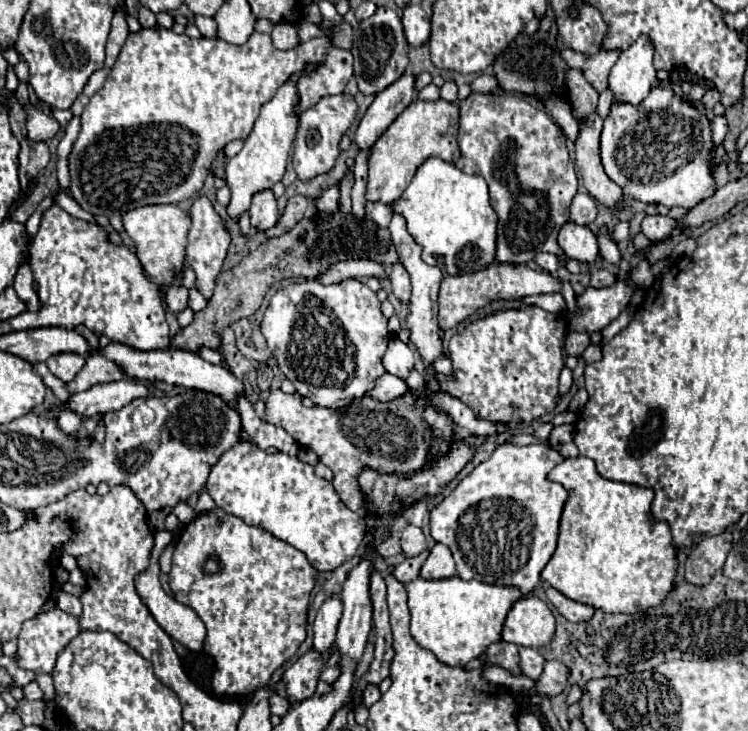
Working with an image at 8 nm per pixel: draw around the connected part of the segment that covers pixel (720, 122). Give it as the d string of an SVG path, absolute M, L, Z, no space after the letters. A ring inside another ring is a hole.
M716 116L714 118L714 124L712 124L712 140L714 143L713 150L716 149L716 146L722 144L724 136L728 132L728 126L726 126L726 118L724 116Z

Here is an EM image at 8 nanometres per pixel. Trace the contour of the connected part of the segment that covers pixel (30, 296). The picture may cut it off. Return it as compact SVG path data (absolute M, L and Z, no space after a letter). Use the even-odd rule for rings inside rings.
M22 264L16 278L14 278L14 284L12 288L16 290L18 298L26 304L26 308L30 312L36 312L40 308L40 302L38 302L38 294L34 290L34 280L32 280L32 270L28 264Z

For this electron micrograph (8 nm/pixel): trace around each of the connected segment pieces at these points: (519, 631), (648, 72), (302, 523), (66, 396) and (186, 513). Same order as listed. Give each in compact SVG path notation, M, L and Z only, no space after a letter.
M528 594L514 602L504 620L502 630L504 642L540 648L546 646L552 640L552 636L554 636L554 616L540 598Z
M640 36L628 50L620 54L608 78L616 102L638 106L648 96L656 82L652 52L654 50L650 40L646 36Z
M236 442L212 466L206 490L218 508L288 542L320 572L342 566L364 540L364 518L338 498L332 482L316 476L314 466L284 452L266 454L250 442Z
M38 362L38 364L34 364L34 370L38 370L38 374L42 374L42 378L44 378L44 384L56 394L56 398L58 400L62 400L62 402L68 402L70 400L70 392L68 392L68 386L60 380L60 378L54 378L54 374L50 374L50 370L46 368L46 364L44 362Z
M178 502L178 504L172 508L172 512L178 516L178 520L180 520L182 524L188 524L188 522L192 522L192 518L196 516L194 508L192 508L188 502Z

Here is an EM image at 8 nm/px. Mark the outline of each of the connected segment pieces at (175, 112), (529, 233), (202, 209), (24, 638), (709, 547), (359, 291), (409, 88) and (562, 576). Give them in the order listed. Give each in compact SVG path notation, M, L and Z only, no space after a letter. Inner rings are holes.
M150 28L150 30L140 30L138 34L130 34L126 44L122 46L122 52L116 60L116 64L112 66L112 72L108 74L104 86L90 98L90 102L86 104L84 112L82 112L82 128L80 128L80 134L72 146L72 152L68 154L68 168L70 168L70 196L90 214L94 216L108 216L112 218L114 214L122 216L126 214L128 210L134 210L134 208L140 208L140 206L148 206L148 204L176 204L176 202L182 202L182 200L190 200L194 196L198 196L198 192L202 190L204 186L204 180L208 176L208 170L210 170L210 164L212 160L216 158L216 154L232 140L246 140L254 128L254 122L258 120L260 116L260 108L262 104L270 102L278 88L282 84L286 84L292 74L296 72L304 72L300 74L298 82L296 82L296 88L298 88L298 102L294 106L294 114L300 116L302 112L306 112L308 108L312 108L320 98L328 96L328 94L342 94L350 76L352 76L352 54L348 50L342 50L342 48L336 48L330 38L310 38L308 42L302 42L298 44L296 48L292 50L278 50L274 48L272 44L272 36L270 34L258 34L258 32L252 32L252 36L248 38L246 44L242 46L234 46L234 44L228 44L220 38L188 38L186 34L178 36L174 34L172 30L160 30L160 28Z
M470 94L464 102L460 102L460 128L458 128L458 146L460 146L460 158L454 162L454 166L466 174L478 174L482 176L486 182L488 182L488 188L490 188L490 202L492 202L492 208L494 212L498 214L498 238L496 238L496 262L506 262L506 264L528 264L530 260L536 258L536 254L540 252L552 252L552 254L558 254L562 256L562 260L566 260L566 256L562 254L556 238L558 238L558 230L568 222L568 208L570 208L570 202L576 194L576 186L578 186L578 178L576 178L576 172L574 172L574 166L570 162L570 156L568 156L568 148L566 148L566 142L564 142L564 134L562 130L540 110L536 110L534 106L530 106L528 102L516 98L516 96L504 96L504 94Z
M200 196L192 204L192 228L188 234L188 246L186 246L186 264L196 270L196 288L206 296L206 300L212 294L214 280L220 274L222 262L226 258L230 244L230 236L226 234L226 228L220 224L220 216L214 212L208 198Z
M54 608L50 612L42 612L38 616L34 616L32 620L26 620L22 624L22 630L18 634L18 666L32 670L36 674L44 674L44 672L52 672L54 662L58 652L80 634L80 622L76 616L62 612L60 608Z
M726 530L718 536L704 538L686 560L686 582L694 586L710 584L716 570L720 570L732 548L732 534Z
M350 278L334 286L322 286L314 280L302 280L280 288L272 296L260 326L278 362L278 368L296 386L296 392L310 398L316 406L338 410L350 406L352 400L368 394L376 386L376 380L386 374L382 358L392 338L392 334L386 330L386 324L388 320L380 312L380 300L376 298L376 292L372 292L364 282Z
M404 74L402 78L398 78L398 82L390 84L382 94L376 96L376 100L370 104L364 118L360 120L354 136L360 150L372 148L376 138L402 114L404 108L410 106L416 96L414 82L416 78L412 74Z
M586 456L566 458L562 464L548 472L548 480L562 484L568 492L568 500L560 518L558 548L542 570L542 580L574 602L602 608L604 612L612 614L634 614L636 610L658 606L658 602L662 602L662 598L666 598L666 594L672 590L678 562L676 550L672 546L670 528L666 526L666 522L652 522L650 504L654 492L650 488L602 478L596 472L594 462Z

